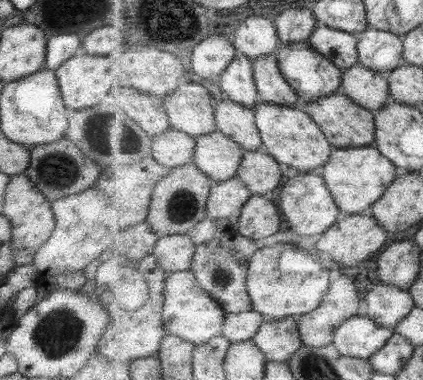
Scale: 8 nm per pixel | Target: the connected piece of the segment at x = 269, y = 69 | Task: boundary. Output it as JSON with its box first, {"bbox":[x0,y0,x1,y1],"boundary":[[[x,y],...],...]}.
{"bbox":[253,52,298,107],"boundary":[[[276,52],[256,59],[253,68],[261,102],[296,107],[298,94],[282,75]]]}

